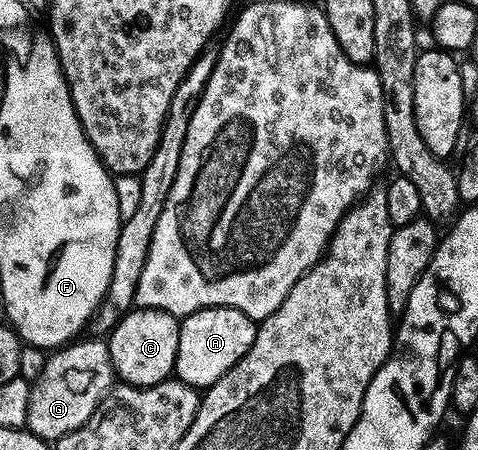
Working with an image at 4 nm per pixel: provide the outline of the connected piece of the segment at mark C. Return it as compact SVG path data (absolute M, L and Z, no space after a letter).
M133 309L107 339L112 366L121 383L130 386L157 386L175 375L181 319L161 310Z

